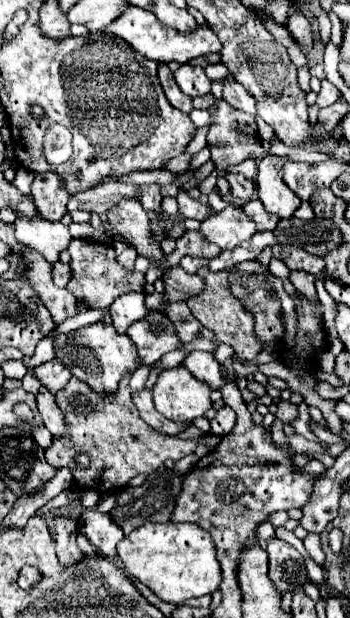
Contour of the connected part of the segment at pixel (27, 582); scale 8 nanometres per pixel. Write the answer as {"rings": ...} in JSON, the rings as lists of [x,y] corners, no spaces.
{"rings":[[[24,566],[24,568],[20,570],[18,584],[20,584],[22,590],[28,590],[28,588],[34,586],[38,580],[40,580],[40,572],[38,572],[36,568],[32,568],[32,566]]]}

